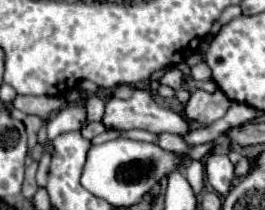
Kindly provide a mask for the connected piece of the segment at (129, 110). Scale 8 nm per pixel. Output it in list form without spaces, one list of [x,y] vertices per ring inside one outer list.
[[[136,87],[132,99],[110,99],[106,103],[106,113],[102,123],[108,129],[144,129],[150,133],[176,133],[180,137],[190,133],[190,123],[186,117],[160,107],[146,89]]]

